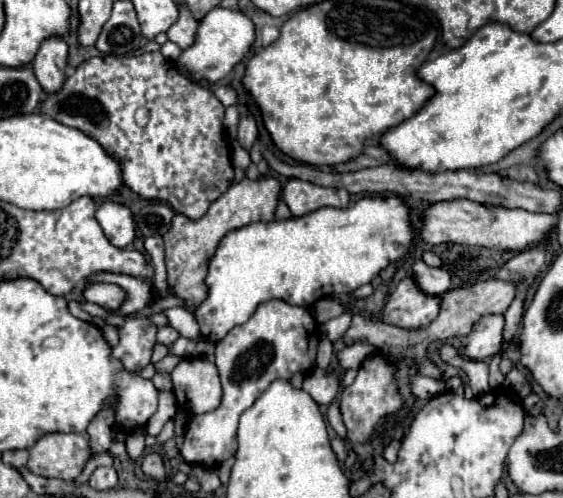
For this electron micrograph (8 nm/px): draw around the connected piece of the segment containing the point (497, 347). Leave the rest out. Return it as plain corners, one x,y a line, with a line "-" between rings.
489,315
477,321
469,335
465,355
469,359
479,359
479,361
497,355
503,347
503,329
505,329
503,315

